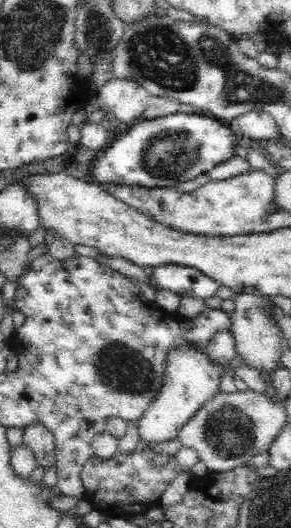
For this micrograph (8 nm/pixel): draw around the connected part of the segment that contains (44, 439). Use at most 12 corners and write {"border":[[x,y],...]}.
{"border":[[39,424],[22,429],[41,468],[55,464],[53,437]]}

